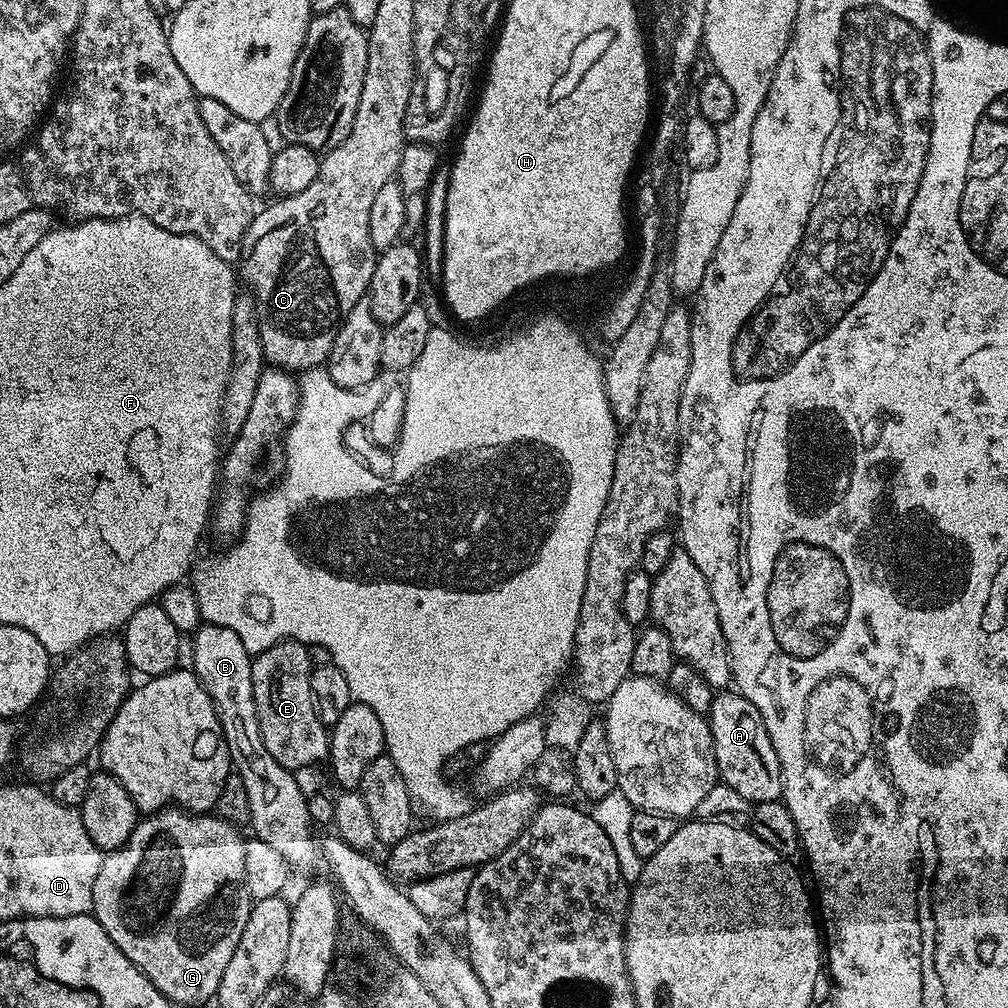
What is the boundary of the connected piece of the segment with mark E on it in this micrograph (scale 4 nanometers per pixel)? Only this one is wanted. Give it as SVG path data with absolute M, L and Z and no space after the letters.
M282 640L270 650L259 653L252 662L252 681L254 682L254 702L256 717L262 730L262 742L278 763L289 770L310 768L328 760L330 732L318 714L314 714L314 698L310 694L310 674L314 665L308 645L296 640Z

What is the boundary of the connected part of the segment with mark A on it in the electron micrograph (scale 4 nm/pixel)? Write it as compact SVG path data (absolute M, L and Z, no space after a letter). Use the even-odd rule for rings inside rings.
M720 690L712 697L706 719L714 742L714 758L719 779L738 790L738 794L742 794L742 798L746 798L753 805L781 799L784 791L782 770L759 710L741 696L739 691Z

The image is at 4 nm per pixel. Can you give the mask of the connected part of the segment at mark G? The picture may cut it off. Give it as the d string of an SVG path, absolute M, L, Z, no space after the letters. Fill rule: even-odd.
M161 810L145 815L137 823L136 829L121 848L104 856L102 866L98 870L98 878L94 878L94 898L92 899L91 915L110 934L114 946L130 958L135 968L143 972L145 978L153 984L173 1005L204 1004L215 997L218 982L222 982L222 973L230 962L230 954L234 954L234 946L238 946L238 938L242 938L242 930L246 930L246 918L250 918L253 898L248 893L246 874L245 837L240 837L241 829L234 824L228 824L215 814L193 814L187 810Z

